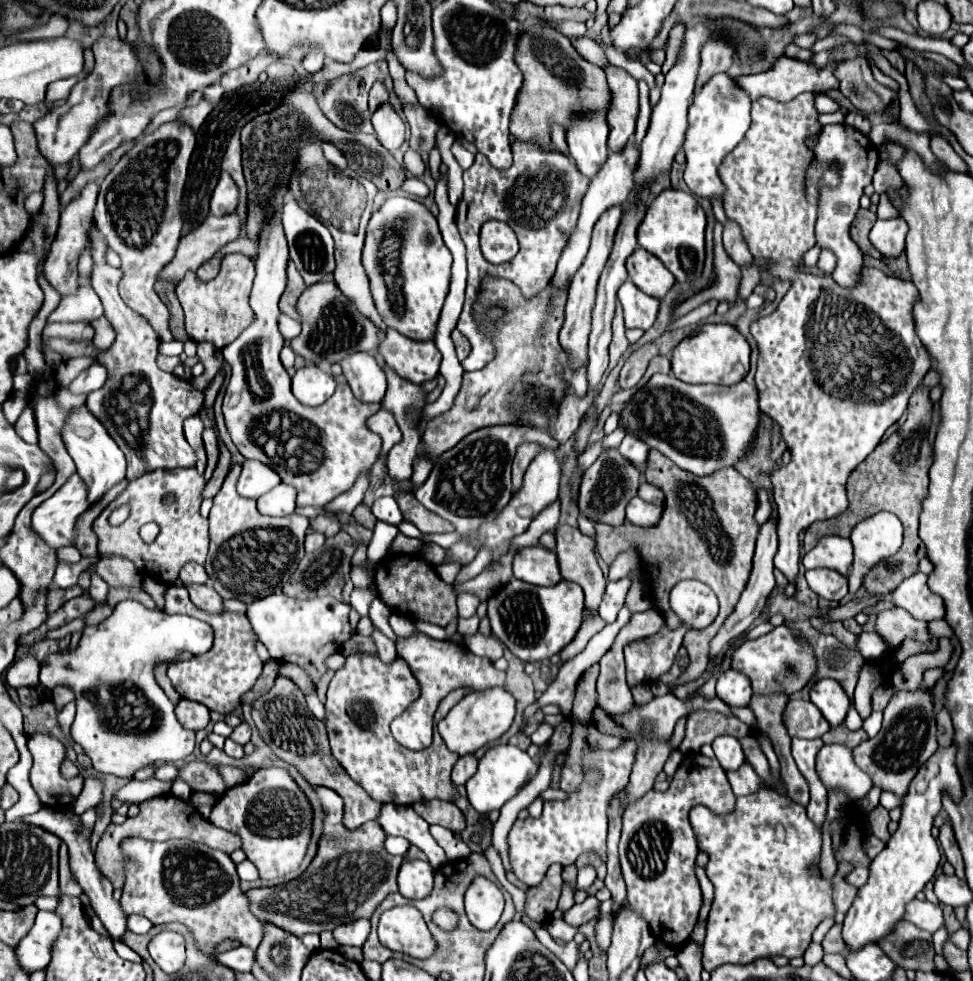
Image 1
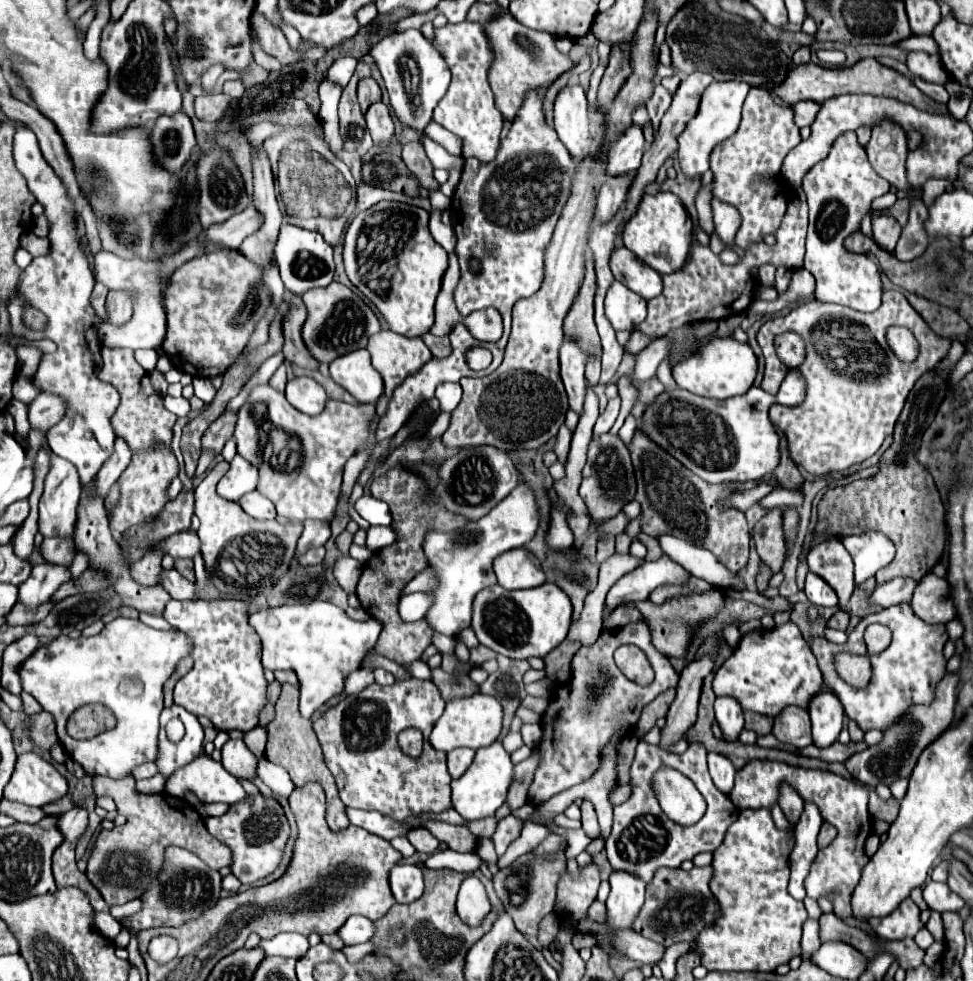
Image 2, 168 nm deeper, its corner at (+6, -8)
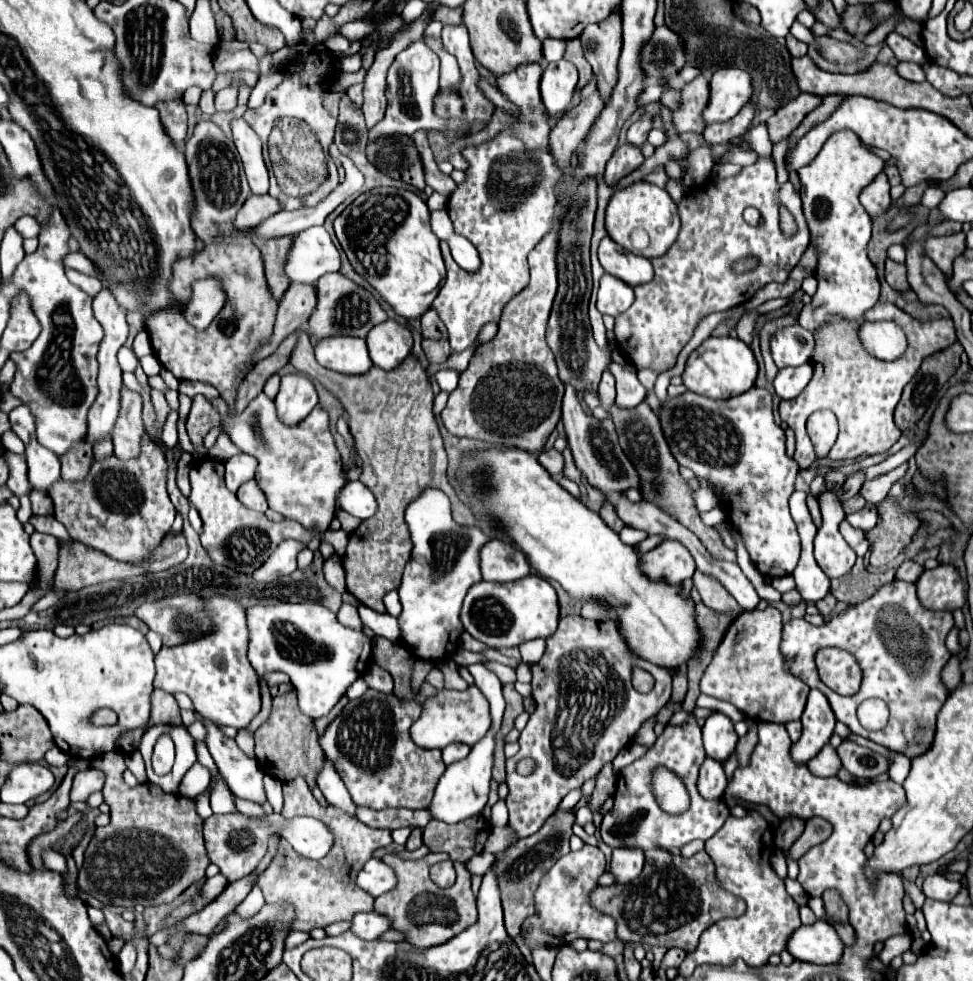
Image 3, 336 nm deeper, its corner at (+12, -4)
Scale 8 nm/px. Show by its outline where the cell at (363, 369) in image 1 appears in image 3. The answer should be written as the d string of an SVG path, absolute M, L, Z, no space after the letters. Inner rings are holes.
M328 337L318 341L314 351L322 367L344 375L360 375L372 367L366 341L360 337Z

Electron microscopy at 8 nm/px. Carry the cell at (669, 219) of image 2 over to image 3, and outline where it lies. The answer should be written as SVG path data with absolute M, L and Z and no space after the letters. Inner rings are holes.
M636 181L624 189L614 191L610 197L610 203L606 207L606 231L626 251L642 255L646 259L660 257L670 249L680 231L676 203L664 189L648 181Z

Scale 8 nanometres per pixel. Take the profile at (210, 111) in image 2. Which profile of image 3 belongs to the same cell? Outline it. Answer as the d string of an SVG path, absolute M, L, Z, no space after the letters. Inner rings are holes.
M235 81L229 87L216 93L214 104L218 111L232 111L237 106L238 88L240 84L240 81Z

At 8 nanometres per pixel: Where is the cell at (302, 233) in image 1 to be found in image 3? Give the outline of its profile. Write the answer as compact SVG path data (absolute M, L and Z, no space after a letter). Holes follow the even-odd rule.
M312 227L294 237L286 261L292 283L316 283L324 273L340 269L340 253L324 227Z

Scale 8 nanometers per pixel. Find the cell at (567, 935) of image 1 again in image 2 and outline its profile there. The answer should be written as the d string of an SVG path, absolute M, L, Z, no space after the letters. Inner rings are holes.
M618 871L610 875L610 895L606 901L608 915L604 923L608 925L608 929L600 933L592 933L598 945L610 949L610 957L614 955L624 957L624 953L614 947L614 937L622 929L632 929L634 917L638 917L644 905L644 893L646 893L646 883L642 879Z

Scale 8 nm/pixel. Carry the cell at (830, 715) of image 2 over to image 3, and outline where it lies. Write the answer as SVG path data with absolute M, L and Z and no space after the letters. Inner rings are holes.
M812 689L802 713L802 737L790 749L792 761L798 765L806 765L812 757L816 757L832 737L834 725L836 717L830 709L828 699L820 691Z

